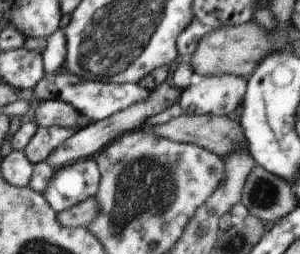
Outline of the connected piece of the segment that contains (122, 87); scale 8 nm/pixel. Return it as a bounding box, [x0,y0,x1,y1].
[33,70,151,122]

